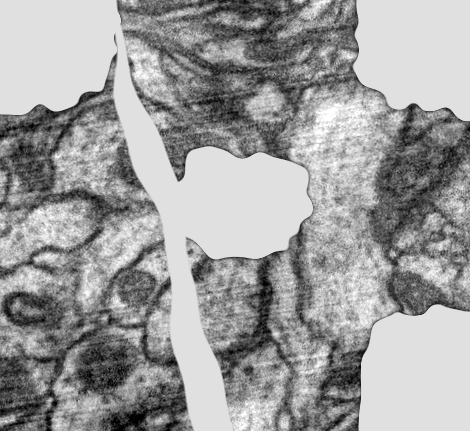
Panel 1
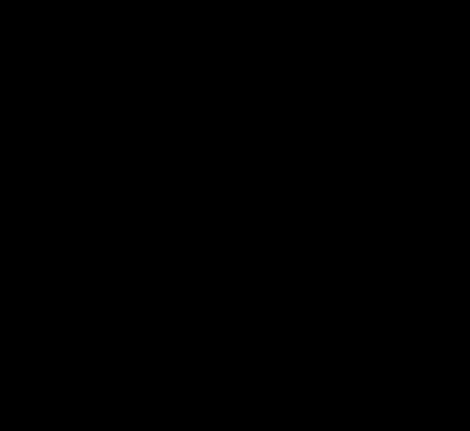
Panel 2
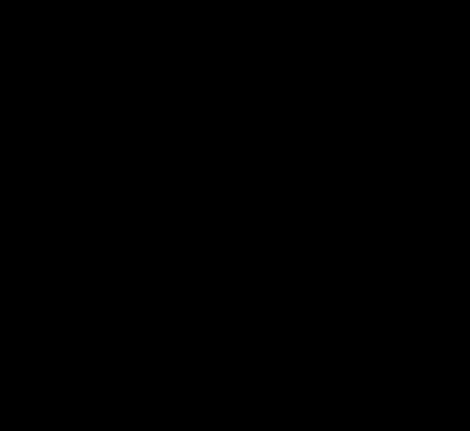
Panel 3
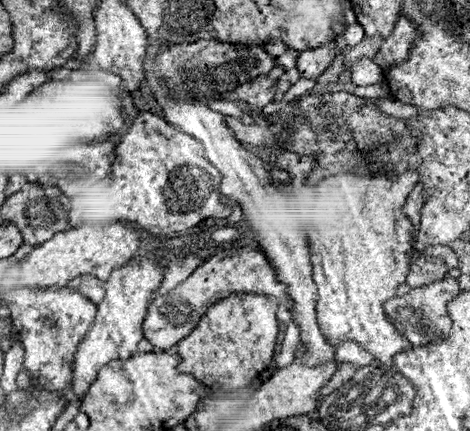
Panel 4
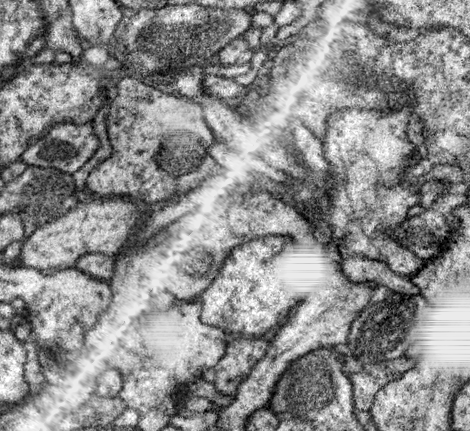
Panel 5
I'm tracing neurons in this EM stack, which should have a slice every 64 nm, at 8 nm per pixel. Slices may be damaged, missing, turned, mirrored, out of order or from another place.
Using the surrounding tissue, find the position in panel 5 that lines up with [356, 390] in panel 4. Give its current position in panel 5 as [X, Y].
[383, 317]

